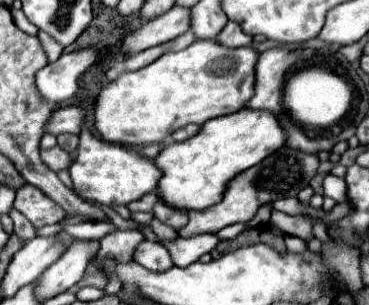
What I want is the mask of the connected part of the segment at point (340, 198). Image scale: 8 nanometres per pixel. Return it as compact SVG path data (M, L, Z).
M328 174L324 178L324 196L330 196L334 202L344 202L346 200L346 182L344 182L344 178Z

